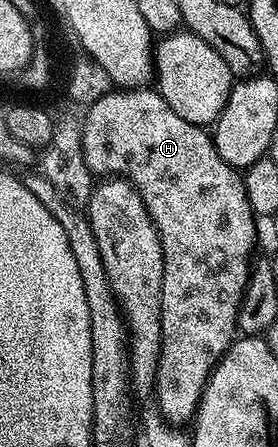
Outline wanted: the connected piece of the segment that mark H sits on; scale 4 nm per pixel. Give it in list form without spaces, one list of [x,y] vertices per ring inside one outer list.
[[[114,88],[106,96],[102,96],[102,100],[98,100],[93,106],[87,107],[83,111],[84,118],[82,117],[82,125],[80,127],[80,135],[82,136],[82,152],[84,153],[84,160],[86,164],[90,167],[93,175],[96,176],[115,176],[118,178],[126,178],[129,182],[135,186],[136,191],[142,196],[142,200],[146,206],[146,212],[150,212],[152,217],[152,222],[156,225],[156,231],[160,237],[160,243],[162,244],[162,256],[164,257],[164,275],[162,276],[162,304],[160,305],[160,359],[156,365],[156,382],[154,385],[154,399],[156,398],[155,405],[160,411],[160,417],[164,419],[165,422],[180,428],[185,424],[191,423],[196,416],[196,409],[200,403],[200,397],[204,391],[204,385],[208,383],[208,378],[212,374],[212,369],[220,363],[220,358],[225,352],[229,350],[232,346],[234,339],[238,334],[238,327],[236,321],[238,320],[238,312],[240,311],[240,301],[244,298],[244,290],[248,287],[248,275],[252,268],[252,263],[254,261],[254,253],[252,254],[252,249],[256,246],[256,222],[258,222],[257,215],[253,214],[250,208],[250,200],[246,200],[246,188],[244,187],[244,179],[242,177],[241,171],[237,170],[236,167],[226,164],[226,160],[222,160],[222,156],[218,156],[216,151],[216,146],[212,142],[212,135],[209,133],[205,127],[195,126],[190,124],[186,120],[182,120],[182,116],[178,116],[178,112],[174,112],[166,104],[166,100],[159,94],[155,89],[152,88]]]

